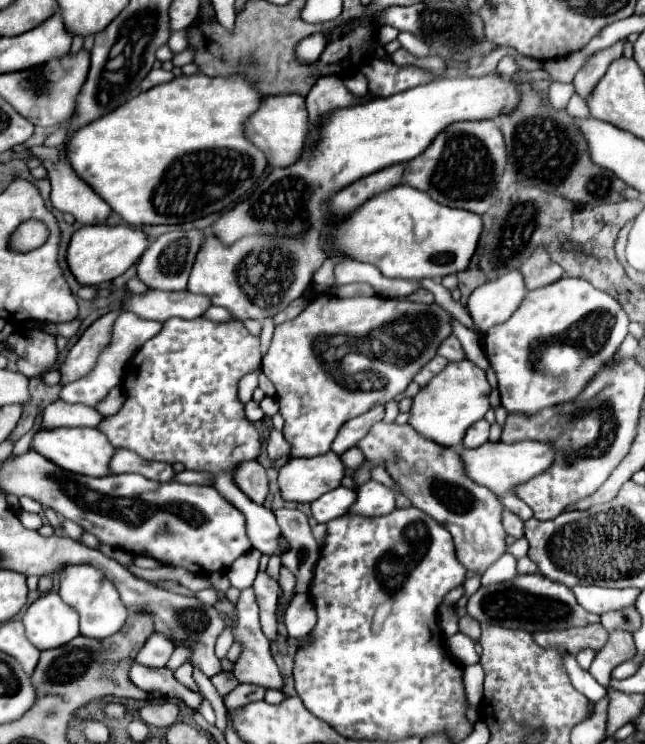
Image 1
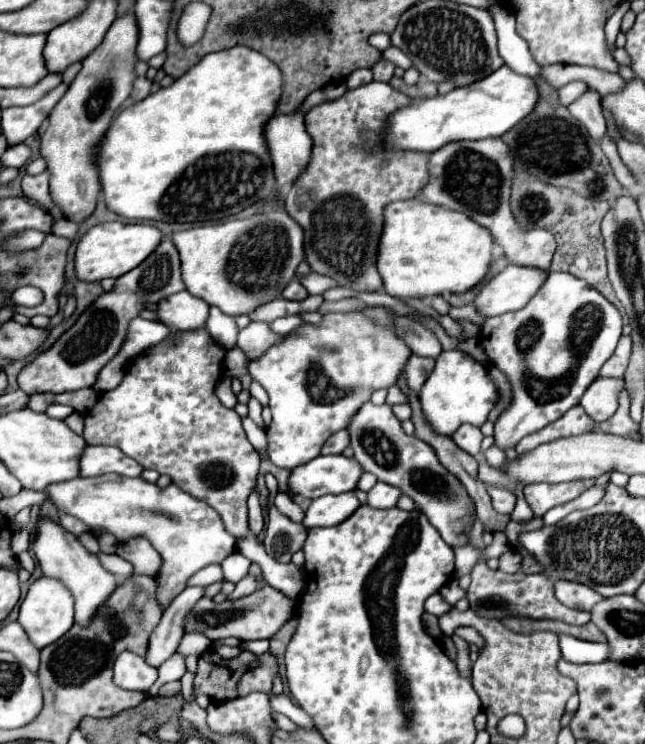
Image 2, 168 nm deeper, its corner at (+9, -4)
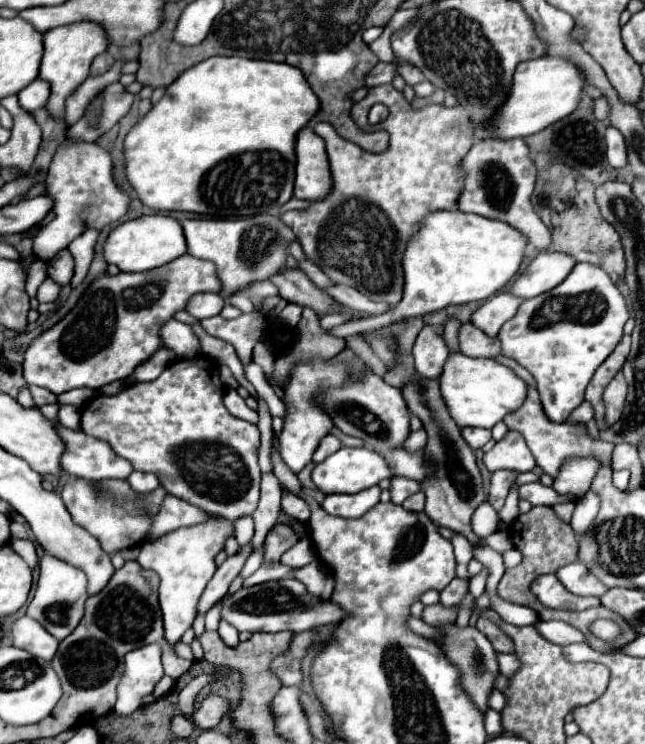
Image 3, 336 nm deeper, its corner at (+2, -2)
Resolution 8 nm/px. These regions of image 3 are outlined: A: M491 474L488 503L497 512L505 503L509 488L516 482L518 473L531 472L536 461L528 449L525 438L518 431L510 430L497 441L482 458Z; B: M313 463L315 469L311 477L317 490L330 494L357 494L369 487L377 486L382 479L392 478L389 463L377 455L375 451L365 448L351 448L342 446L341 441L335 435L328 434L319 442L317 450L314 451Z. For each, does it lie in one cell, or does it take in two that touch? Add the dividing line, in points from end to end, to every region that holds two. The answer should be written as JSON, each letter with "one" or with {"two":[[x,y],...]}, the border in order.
{"A":{"two":[[492,472],[498,469],[514,469],[518,472]]},"B":{"two":[[342,446],[328,455],[315,464]]}}

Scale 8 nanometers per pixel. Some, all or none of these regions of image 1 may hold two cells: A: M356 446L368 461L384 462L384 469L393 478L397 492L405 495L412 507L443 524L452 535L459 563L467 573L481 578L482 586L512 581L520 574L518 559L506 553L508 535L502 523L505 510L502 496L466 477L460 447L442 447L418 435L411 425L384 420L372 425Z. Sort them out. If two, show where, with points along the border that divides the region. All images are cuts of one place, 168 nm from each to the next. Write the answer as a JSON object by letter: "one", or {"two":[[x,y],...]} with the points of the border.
{"A":{"two":[[505,553],[495,560],[480,577]]}}

